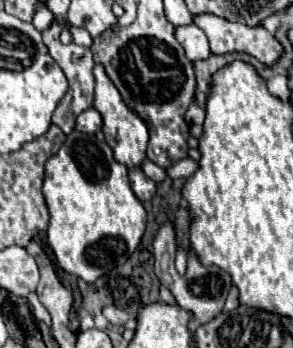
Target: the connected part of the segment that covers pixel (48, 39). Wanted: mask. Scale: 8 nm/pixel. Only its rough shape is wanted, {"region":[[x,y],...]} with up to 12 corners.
{"region":[[63,22],[41,32],[51,58],[69,80],[53,124],[65,134],[91,108],[95,78],[91,48],[63,46]]}

